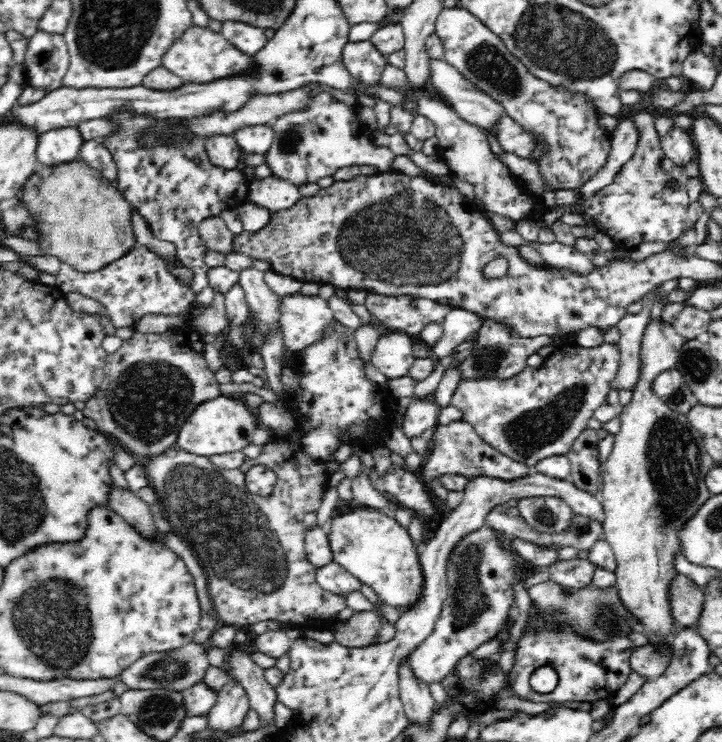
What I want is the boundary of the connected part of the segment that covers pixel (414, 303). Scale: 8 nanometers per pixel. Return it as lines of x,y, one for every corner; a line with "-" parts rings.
368,292
365,303
379,326
417,337
432,322
443,323
451,307
412,295
386,296

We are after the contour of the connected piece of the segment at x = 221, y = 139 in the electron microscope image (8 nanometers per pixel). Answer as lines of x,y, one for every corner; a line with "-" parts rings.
210,134
203,139
209,159
226,170
236,169
241,148
230,134

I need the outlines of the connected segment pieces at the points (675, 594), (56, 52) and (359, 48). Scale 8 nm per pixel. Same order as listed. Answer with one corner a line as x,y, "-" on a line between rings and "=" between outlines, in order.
678,574
672,582
671,609
680,628
697,626
702,608
703,590
684,574
=
37,32
30,39
24,63
28,84
46,91
54,90
69,68
69,51
63,36
=
370,41
348,42
342,48
341,60
352,79
369,87
376,87
380,84
382,73
388,67
387,56
381,54

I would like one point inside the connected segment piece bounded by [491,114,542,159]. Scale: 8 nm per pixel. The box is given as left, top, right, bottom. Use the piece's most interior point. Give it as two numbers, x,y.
511,136

